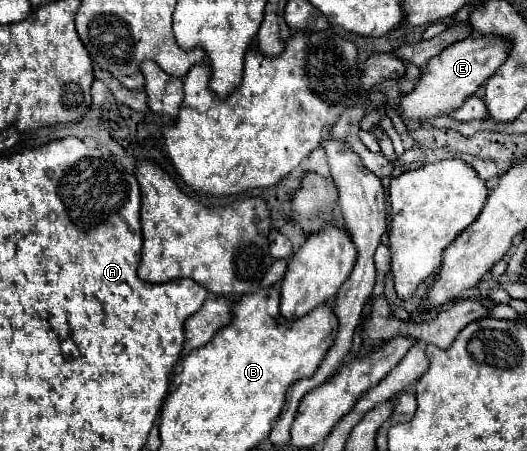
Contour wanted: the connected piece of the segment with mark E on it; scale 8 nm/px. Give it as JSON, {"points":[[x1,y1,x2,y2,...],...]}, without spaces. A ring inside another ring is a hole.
{"points":[[464,38,446,50,442,50,438,56,430,58,424,66,416,86,412,92,404,94,398,102,398,116,404,122,418,122,422,128,430,128,426,122,430,118,436,118,440,114,452,114,458,110,466,98,470,98,506,60,510,42,500,38]]}

